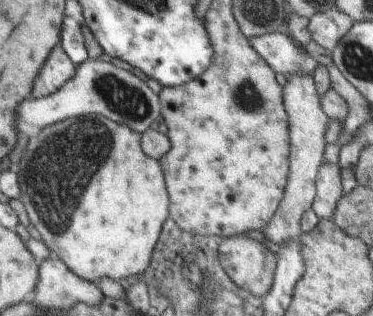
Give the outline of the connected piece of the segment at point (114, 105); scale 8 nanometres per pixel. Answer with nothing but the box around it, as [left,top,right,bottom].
[19,58,162,138]

